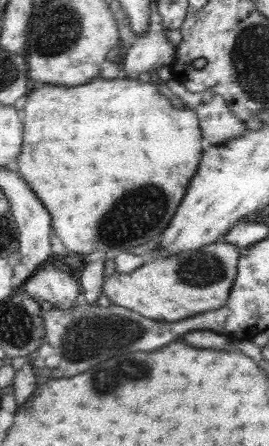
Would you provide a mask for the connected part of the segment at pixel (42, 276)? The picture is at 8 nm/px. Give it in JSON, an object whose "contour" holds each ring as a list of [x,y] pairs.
{"contour":[[[49,263],[34,270],[23,287],[40,303],[49,301],[56,308],[66,311],[83,301],[83,288],[78,279]]]}

